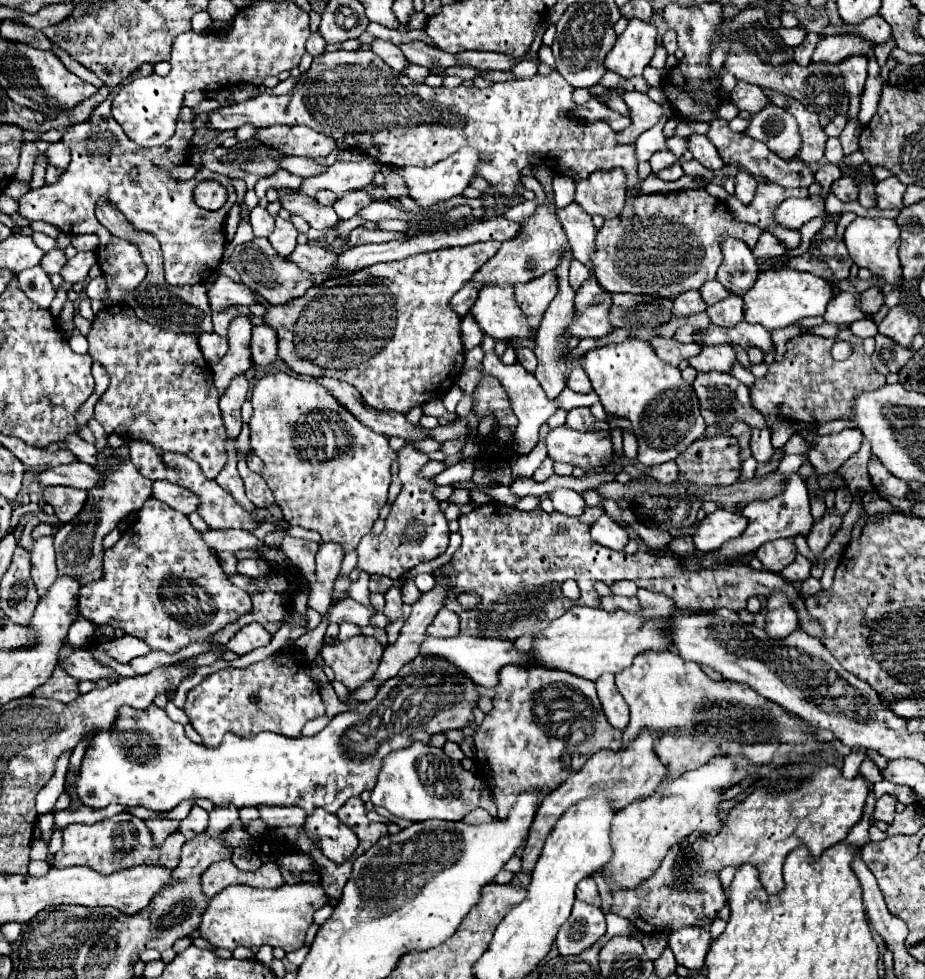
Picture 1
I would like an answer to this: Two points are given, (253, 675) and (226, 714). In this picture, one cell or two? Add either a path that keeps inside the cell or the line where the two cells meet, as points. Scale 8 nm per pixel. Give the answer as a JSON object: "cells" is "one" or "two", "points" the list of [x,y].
{"cells":"one","points":[[241,695]]}

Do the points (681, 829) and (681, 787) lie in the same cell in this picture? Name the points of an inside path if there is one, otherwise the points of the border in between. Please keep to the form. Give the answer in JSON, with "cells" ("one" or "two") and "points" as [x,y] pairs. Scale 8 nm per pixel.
{"cells":"one","points":[[682,807]]}

